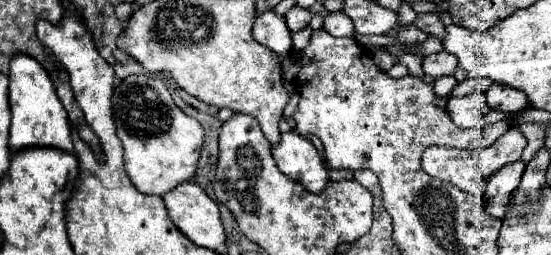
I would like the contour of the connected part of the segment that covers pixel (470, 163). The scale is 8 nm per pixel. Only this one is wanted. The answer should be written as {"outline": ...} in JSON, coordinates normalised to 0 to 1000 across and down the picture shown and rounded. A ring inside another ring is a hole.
{"outline":[[[927,502],[917,533],[909,533],[902,549],[902,565],[895,565],[887,580],[877,580],[877,588],[829,588],[829,580],[815,580],[815,573],[779,573],[768,596],[764,643],[768,643],[768,667],[779,690],[797,698],[804,714],[815,714],[815,722],[837,737],[840,753],[862,761],[862,753],[877,753],[884,698],[898,667],[906,667],[917,643],[927,643],[927,635],[942,627],[953,573],[956,573],[953,533],[938,502]]]}

